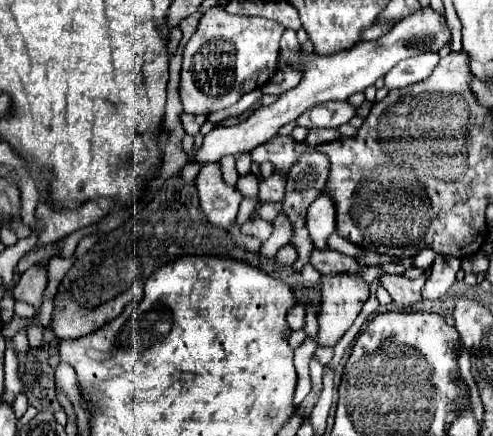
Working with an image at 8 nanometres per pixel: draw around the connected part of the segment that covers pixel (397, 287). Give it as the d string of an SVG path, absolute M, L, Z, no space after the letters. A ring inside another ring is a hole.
M383 275L381 277L381 285L389 291L389 295L395 301L395 305L411 307L421 297L421 289L425 285L425 277L421 275L417 279L407 279L403 275ZM413 297L417 297L417 299L413 299Z

